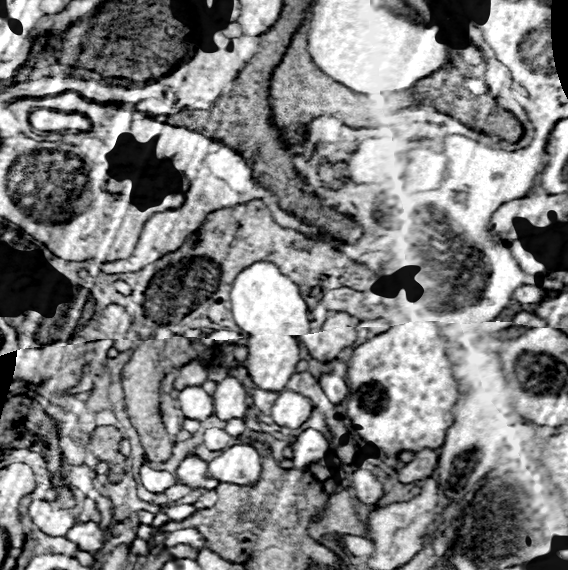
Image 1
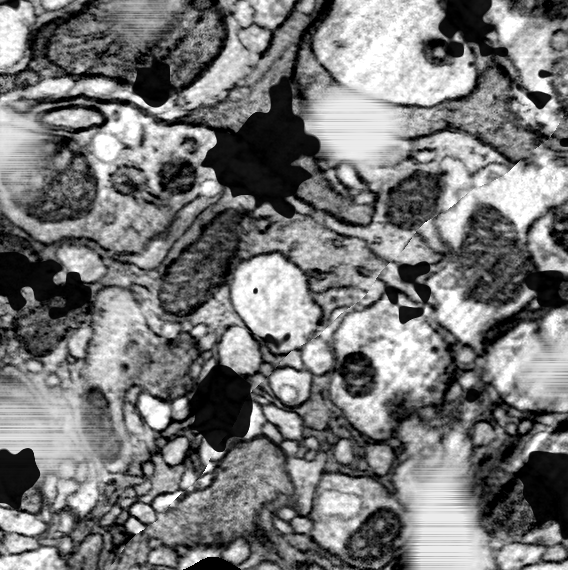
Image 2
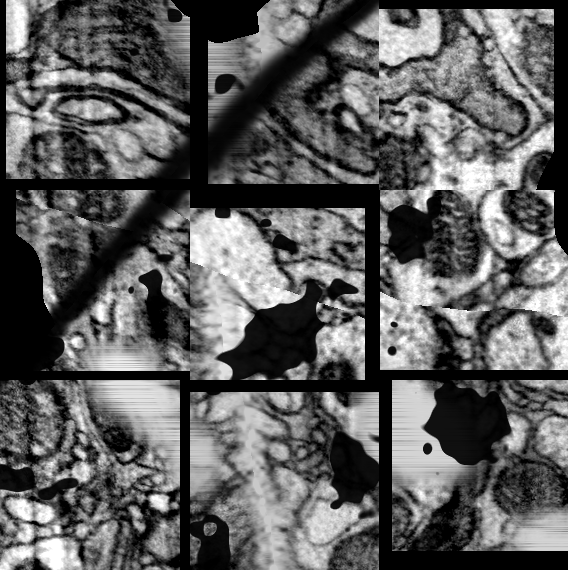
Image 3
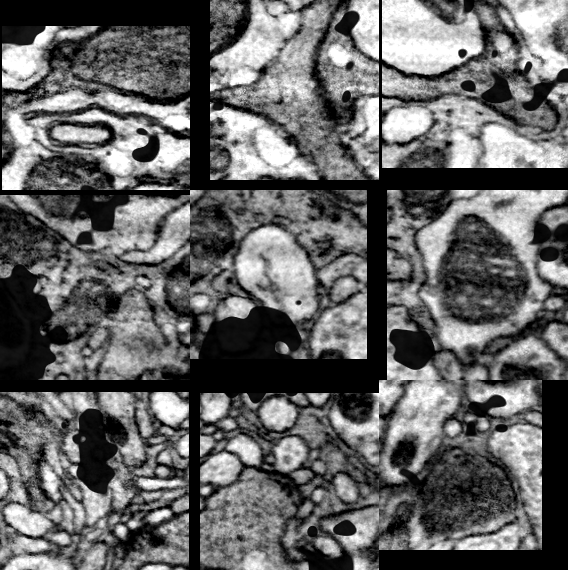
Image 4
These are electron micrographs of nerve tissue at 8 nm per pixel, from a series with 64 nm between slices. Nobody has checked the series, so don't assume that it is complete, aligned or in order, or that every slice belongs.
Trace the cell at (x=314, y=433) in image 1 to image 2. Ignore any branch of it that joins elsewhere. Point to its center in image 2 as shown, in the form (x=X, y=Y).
(x=291, y=425)

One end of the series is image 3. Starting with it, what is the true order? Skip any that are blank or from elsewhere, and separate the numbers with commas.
3, 2, 4, 1

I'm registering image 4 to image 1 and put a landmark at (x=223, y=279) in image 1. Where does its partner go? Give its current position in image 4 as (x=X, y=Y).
(x=231, y=246)

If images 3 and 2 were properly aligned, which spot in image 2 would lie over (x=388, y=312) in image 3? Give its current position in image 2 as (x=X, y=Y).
(x=392, y=324)

